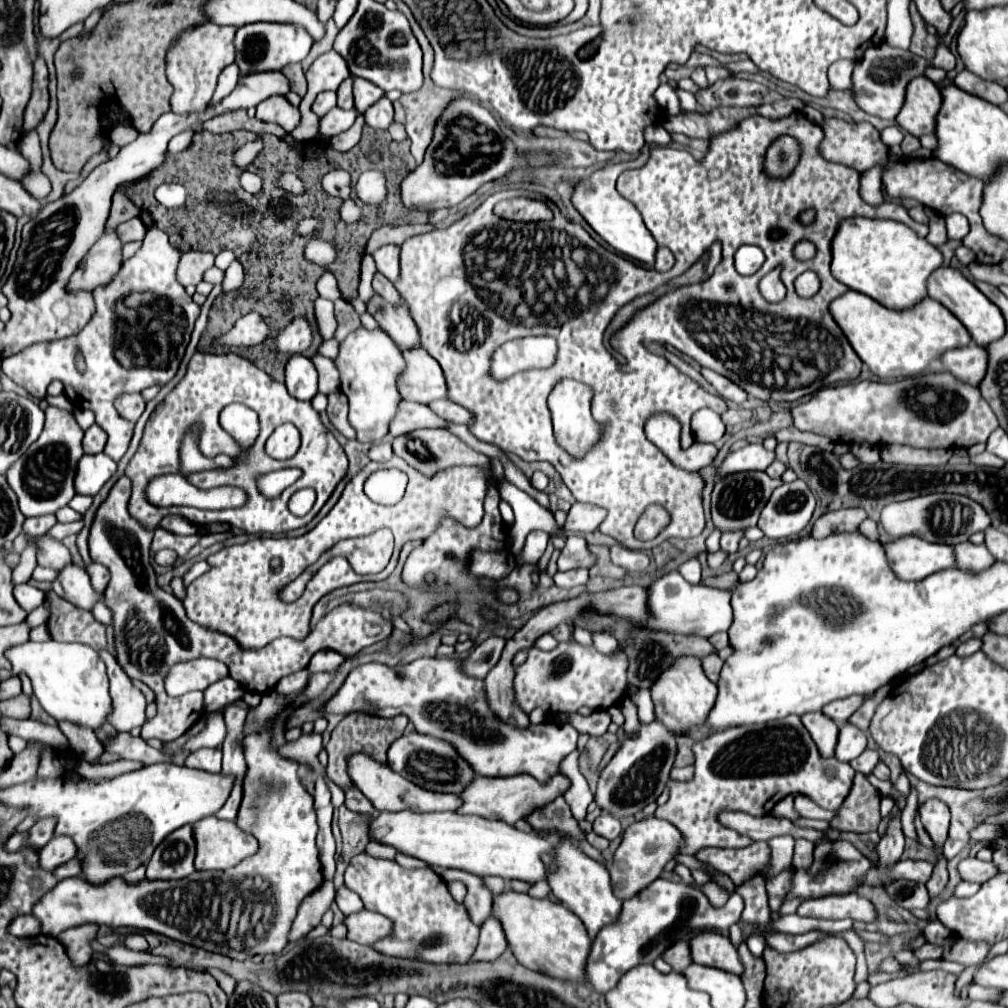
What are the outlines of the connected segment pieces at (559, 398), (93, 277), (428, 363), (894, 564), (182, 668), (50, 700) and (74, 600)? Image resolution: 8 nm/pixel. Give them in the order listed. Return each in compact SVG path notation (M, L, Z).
M575 380L559 382L549 396L549 410L553 412L553 426L555 426L557 444L571 458L583 458L593 446L597 446L597 442L601 442L601 430L603 428L597 422L593 422L589 402L591 402L589 386L575 382Z
M103 232L75 270L69 290L93 290L99 284L107 284L119 272L121 262L121 242L117 234Z
M423 348L403 350L403 358L405 374L401 374L401 382L397 384L403 400L427 404L431 400L445 398L443 370L431 354Z
M909 534L909 538L891 540L885 546L885 556L889 558L889 566L901 580L923 580L933 572L953 568L955 554L953 546L925 542Z
M199 658L173 666L165 678L165 688L169 696L181 696L193 690L203 692L219 678L225 678L225 674L229 674L229 670L223 662L211 658Z
M29 640L25 644L11 646L5 652L5 658L11 662L15 674L27 674L39 704L55 720L69 720L89 728L97 728L107 720L107 714L111 710L109 678L103 660L91 646L55 640Z
M65 566L65 570L61 570L57 574L57 578L53 580L53 590L65 598L67 602L83 608L83 610L91 610L93 604L101 598L91 582L89 582L89 576L87 576L87 570L85 568L79 568L79 566Z

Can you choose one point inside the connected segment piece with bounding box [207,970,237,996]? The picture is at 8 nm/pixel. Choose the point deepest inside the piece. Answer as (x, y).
(226, 982)

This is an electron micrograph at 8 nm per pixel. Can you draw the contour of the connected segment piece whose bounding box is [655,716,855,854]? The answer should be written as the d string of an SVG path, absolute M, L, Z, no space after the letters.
M787 716L783 720L773 720L765 724L753 724L753 726L737 726L727 728L723 732L711 734L705 740L699 740L693 744L695 754L695 776L689 782L669 782L669 800L665 806L659 806L655 810L655 818L671 822L683 836L683 842L679 846L681 854L695 854L701 848L717 846L717 848L745 848L751 846L753 840L723 826L717 816L725 810L739 810L747 812L751 816L765 816L773 810L773 806L789 796L789 794L805 794L809 796L817 806L825 810L839 810L841 802L847 798L851 790L851 774L855 770L833 758L821 758L815 742L809 738L809 732L805 730L799 716Z

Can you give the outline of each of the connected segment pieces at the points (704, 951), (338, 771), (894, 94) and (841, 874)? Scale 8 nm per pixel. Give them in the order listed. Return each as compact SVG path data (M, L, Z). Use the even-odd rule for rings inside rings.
M703 930L701 934L689 940L689 948L693 952L693 962L701 966L713 966L725 972L733 972L741 976L743 964L739 960L737 948L731 944L727 936L717 930Z
M349 714L345 716L335 730L331 732L331 740L327 744L327 754L329 754L329 766L327 766L327 776L337 784L337 786L353 786L353 782L347 776L347 758L353 752L367 752L379 762L387 762L387 748L391 746L393 740L403 736L403 730L407 726L405 716L395 716L395 718L377 718L371 714Z
M887 44L871 46L865 50L863 58L855 64L849 90L853 92L853 98L863 112L893 122L903 106L905 88L907 88L909 80L915 76L923 76L927 66L929 66L927 60L911 54L909 50L897 50Z
M845 840L819 842L813 852L811 868L795 870L793 890L791 890L789 898L801 896L801 898L809 900L809 898L821 898L821 896L829 896L829 894L847 894L857 888L861 874L865 874L869 868L873 868L873 860L863 856L851 842L845 842Z

